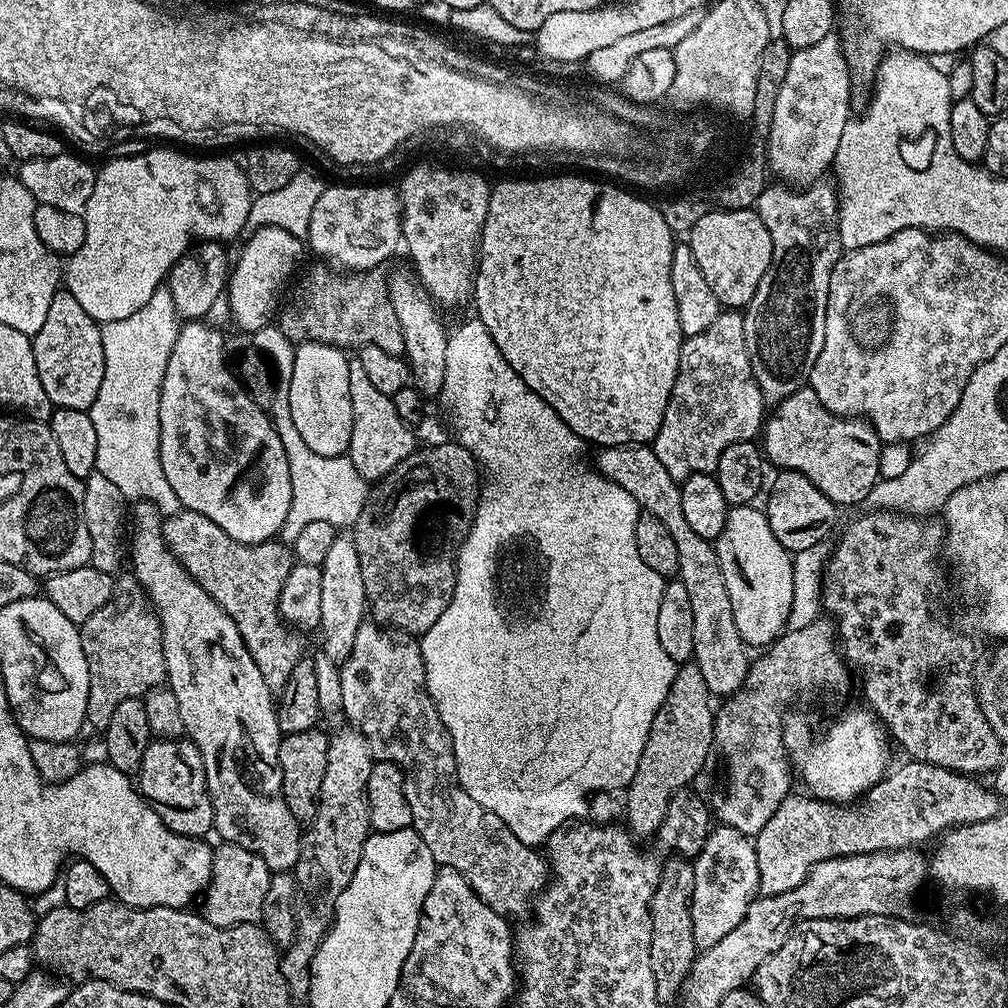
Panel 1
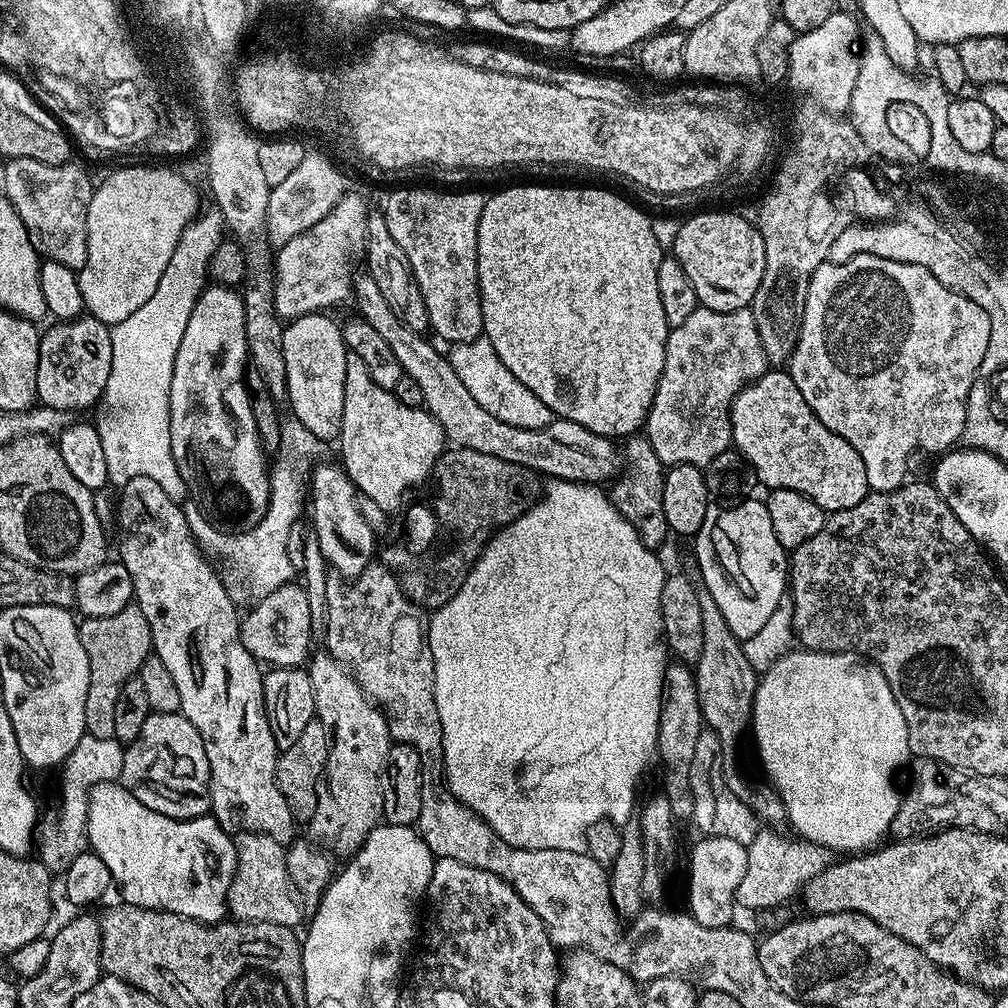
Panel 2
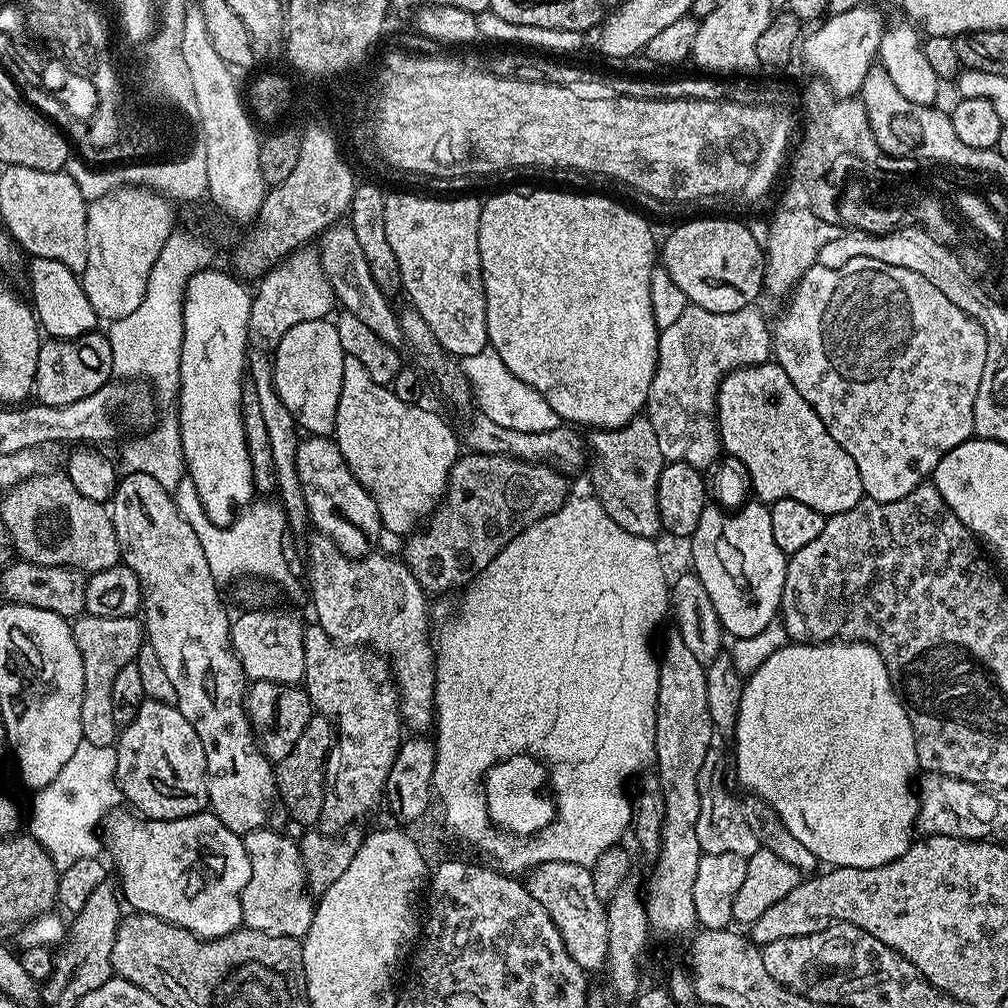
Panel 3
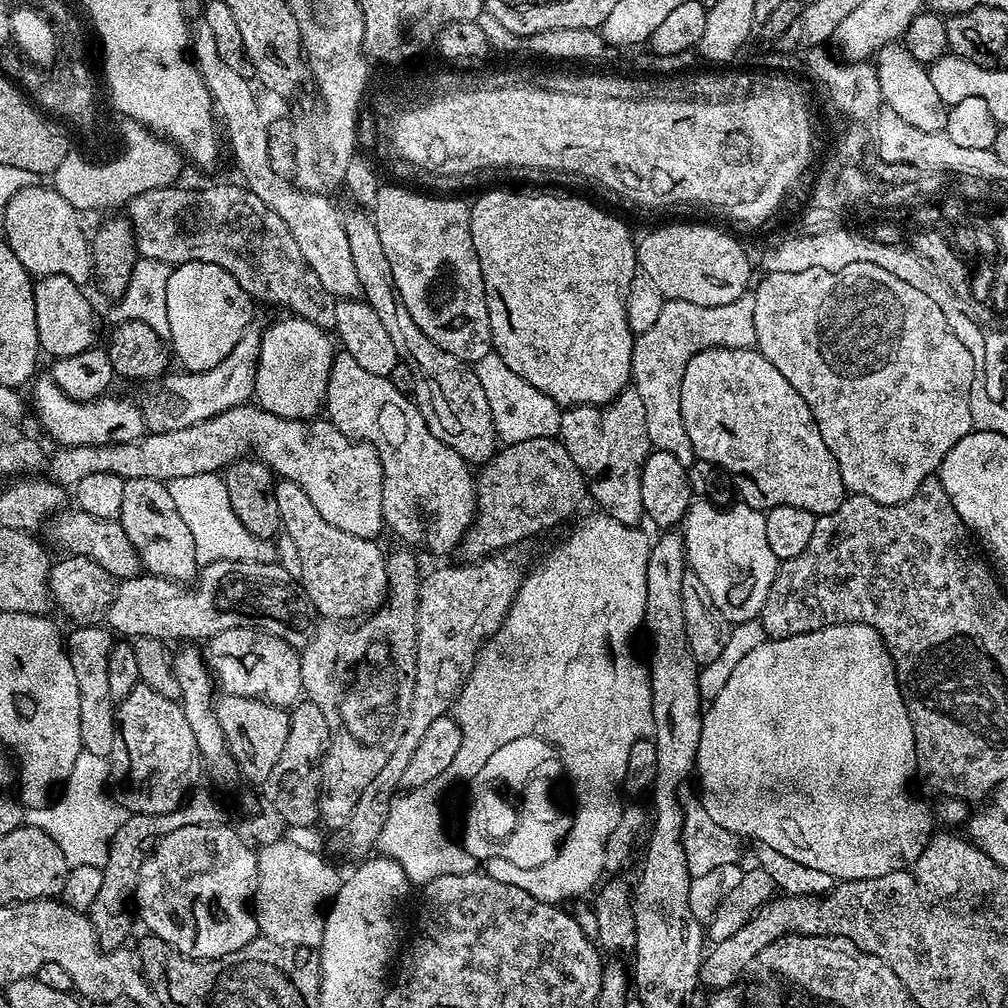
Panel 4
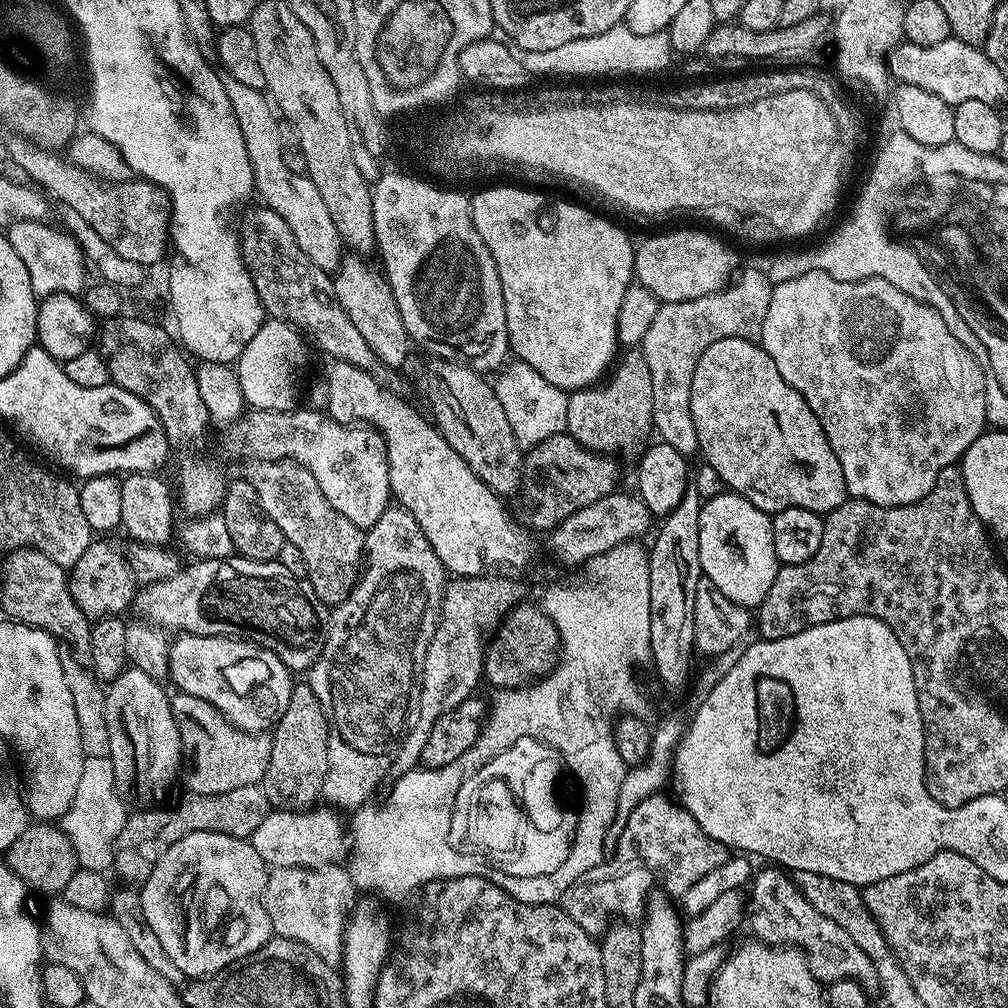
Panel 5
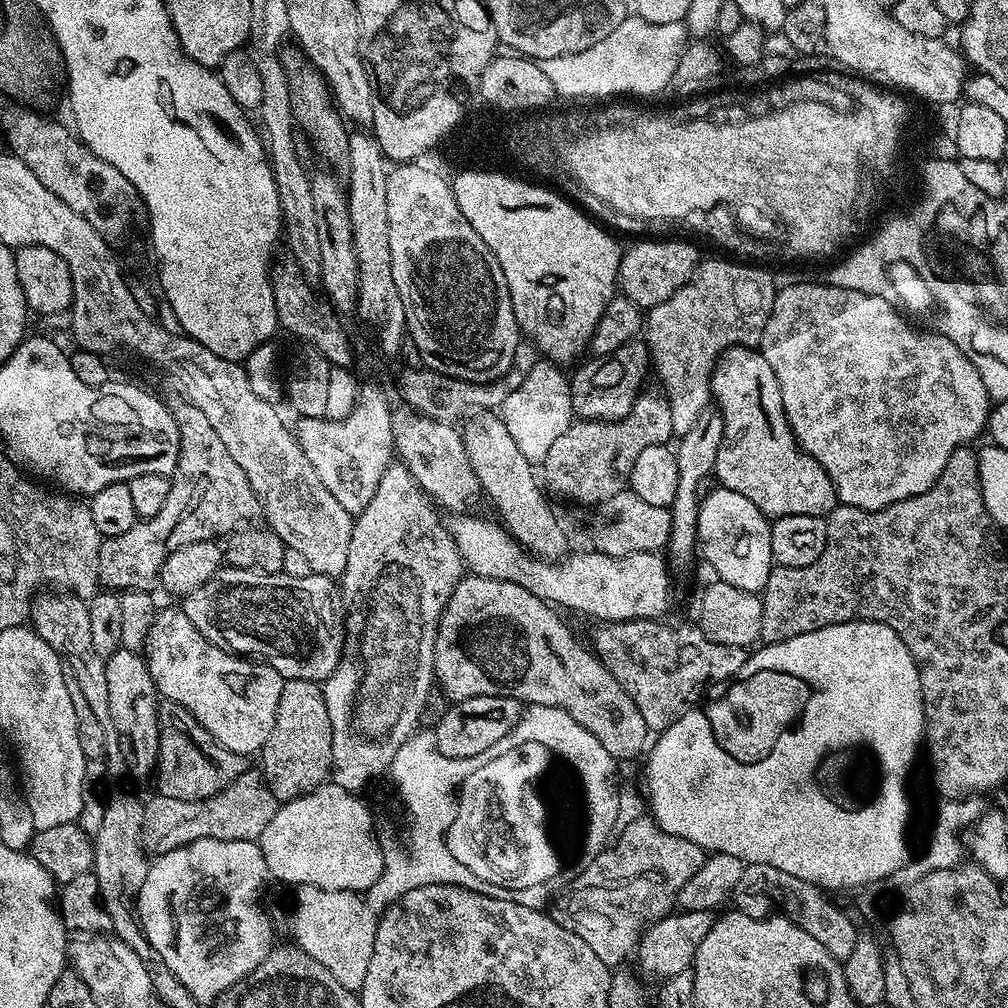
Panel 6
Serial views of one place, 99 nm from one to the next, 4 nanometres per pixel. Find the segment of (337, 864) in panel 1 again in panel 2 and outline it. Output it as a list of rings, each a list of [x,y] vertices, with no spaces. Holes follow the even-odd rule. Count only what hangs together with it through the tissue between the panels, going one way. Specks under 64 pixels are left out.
[[[314,656],[307,670],[314,686],[317,717],[331,732],[332,745],[318,794],[318,810],[314,810],[314,818],[306,826],[306,832],[312,835],[311,843],[317,849],[351,858],[382,820],[385,789],[382,777],[390,747],[388,727],[379,709],[330,656]]]

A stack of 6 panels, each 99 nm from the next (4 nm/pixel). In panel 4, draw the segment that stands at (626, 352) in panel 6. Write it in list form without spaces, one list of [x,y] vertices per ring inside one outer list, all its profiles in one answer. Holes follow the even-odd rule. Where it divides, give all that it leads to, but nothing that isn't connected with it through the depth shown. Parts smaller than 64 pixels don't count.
[[[629,386],[611,404],[587,404],[566,408],[560,413],[560,443],[566,446],[570,458],[582,470],[587,491],[596,499],[603,515],[629,526],[636,526],[645,519],[642,506],[642,470],[650,453],[654,451],[646,430],[646,406],[635,387]]]

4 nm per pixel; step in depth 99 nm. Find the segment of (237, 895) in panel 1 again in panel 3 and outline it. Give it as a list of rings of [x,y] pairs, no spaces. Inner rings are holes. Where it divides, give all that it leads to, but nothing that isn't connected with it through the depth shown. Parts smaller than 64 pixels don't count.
[[[259,828],[243,833],[246,854],[250,858],[250,882],[240,895],[243,927],[262,930],[271,936],[302,938],[310,930],[314,900],[304,878],[300,845],[280,830]]]

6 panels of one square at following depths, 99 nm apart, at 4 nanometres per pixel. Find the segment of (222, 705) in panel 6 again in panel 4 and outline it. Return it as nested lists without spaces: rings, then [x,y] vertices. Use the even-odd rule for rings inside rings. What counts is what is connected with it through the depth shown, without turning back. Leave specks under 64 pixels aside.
[[[231,628],[222,630],[207,641],[206,663],[214,677],[215,683],[224,687],[229,696],[249,696],[255,700],[265,700],[268,704],[292,706],[301,699],[302,670],[300,669],[300,652],[282,638],[264,631],[263,628]]]

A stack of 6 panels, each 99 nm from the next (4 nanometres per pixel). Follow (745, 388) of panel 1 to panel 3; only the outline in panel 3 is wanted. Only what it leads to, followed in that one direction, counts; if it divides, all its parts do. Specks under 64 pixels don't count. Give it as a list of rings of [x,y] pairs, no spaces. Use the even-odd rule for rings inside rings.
[[[689,306],[678,314],[670,326],[659,329],[658,339],[656,342],[656,365],[653,370],[653,378],[649,384],[648,403],[646,405],[646,415],[650,426],[654,426],[654,434],[658,437],[658,450],[662,450],[665,461],[671,462],[677,460],[678,462],[686,462],[690,466],[707,470],[712,463],[721,455],[722,445],[720,443],[720,433],[716,426],[716,391],[720,389],[721,382],[724,381],[725,376],[736,368],[749,368],[755,364],[767,364],[772,356],[772,335],[770,333],[770,324],[764,321],[764,316],[759,312],[759,307],[753,306],[750,308],[743,308],[742,310],[734,310],[730,314],[718,314],[710,310],[702,310],[695,306]]]

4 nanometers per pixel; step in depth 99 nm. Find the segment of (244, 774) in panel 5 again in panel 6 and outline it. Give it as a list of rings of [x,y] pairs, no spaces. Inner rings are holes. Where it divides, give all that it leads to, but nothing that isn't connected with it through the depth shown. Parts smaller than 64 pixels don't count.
[[[161,699],[158,706],[160,745],[156,759],[155,791],[166,798],[205,800],[226,790],[246,771],[245,757],[234,750],[226,750],[194,718],[186,706],[173,700]]]

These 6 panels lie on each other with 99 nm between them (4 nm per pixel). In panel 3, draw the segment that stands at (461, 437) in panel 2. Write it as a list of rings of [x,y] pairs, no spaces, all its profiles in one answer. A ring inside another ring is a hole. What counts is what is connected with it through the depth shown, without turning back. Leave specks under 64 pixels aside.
[[[340,222],[328,227],[318,237],[318,251],[322,270],[332,287],[332,295],[343,311],[354,314],[362,323],[374,330],[378,338],[393,346],[401,343],[400,320],[396,310],[392,310],[386,297],[385,289],[379,288],[370,274],[370,266],[366,262],[366,254],[362,254],[362,246],[358,246],[358,238],[354,238],[354,230],[347,223]],[[476,414],[476,417],[465,426],[464,432],[462,428],[462,444],[465,449],[481,454],[547,462],[554,468],[569,470],[568,468],[580,468],[583,464],[585,467],[586,464],[586,440],[583,435],[580,437],[576,432],[579,431],[572,426],[553,426],[545,432],[514,430],[498,426],[498,422],[490,422],[490,418],[486,418],[483,414]]]

